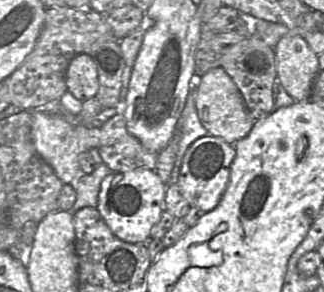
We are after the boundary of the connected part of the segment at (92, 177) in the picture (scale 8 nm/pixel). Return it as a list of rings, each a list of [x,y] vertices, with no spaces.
[[[103,162],[96,165],[94,171],[88,175],[79,168],[75,179],[70,183],[77,193],[76,201],[69,211],[72,215],[84,207],[96,208],[101,182],[110,173],[111,170]]]

